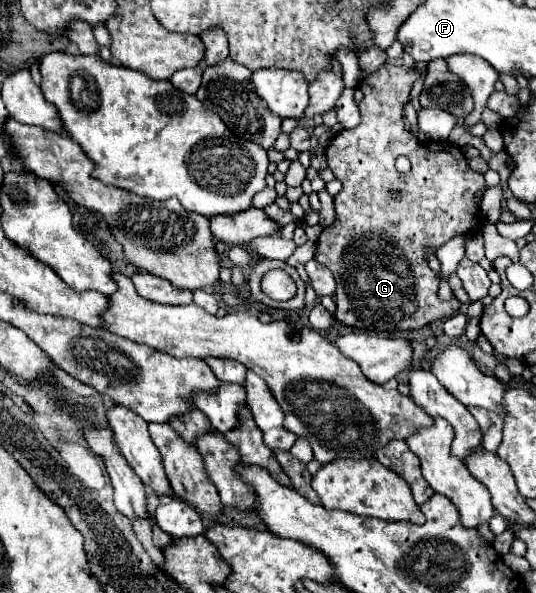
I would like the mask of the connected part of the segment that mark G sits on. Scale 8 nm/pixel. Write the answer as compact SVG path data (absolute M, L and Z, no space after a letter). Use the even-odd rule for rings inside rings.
M416 62L414 68L408 68L404 64L382 64L376 72L364 72L360 70L360 86L358 90L364 92L364 100L360 104L360 114L362 114L362 122L352 128L352 130L342 130L340 134L336 134L336 138L332 138L330 146L326 148L326 160L328 160L328 168L336 174L336 178L342 182L342 192L338 196L334 196L334 206L336 206L336 220L332 226L324 228L320 238L318 238L318 246L316 246L316 260L320 264L324 264L326 268L330 268L330 272L334 274L334 280L336 280L336 292L334 292L334 298L336 298L336 320L342 322L342 324L348 324L348 326L354 326L354 328L360 328L360 330L372 330L372 332L402 332L402 330L416 330L416 328L422 328L422 326L428 326L436 320L446 320L450 316L454 316L460 308L460 302L454 298L450 302L444 302L438 298L438 284L440 284L440 278L428 268L428 262L426 262L426 254L430 252L436 252L442 244L446 244L448 240L452 240L456 234L466 234L466 232L472 232L474 228L480 226L480 208L478 204L474 202L474 194L478 190L484 188L484 176L480 172L474 172L470 166L468 166L468 160L466 156L462 154L462 148L458 148L456 144L450 144L448 142L448 152L442 150L442 144L434 144L434 142L418 142L416 136L406 130L404 126L404 104L408 102L408 94L410 94L410 88L412 84L426 72L426 62ZM398 156L406 156L412 164L410 172L406 174L400 174L394 166L396 158Z

